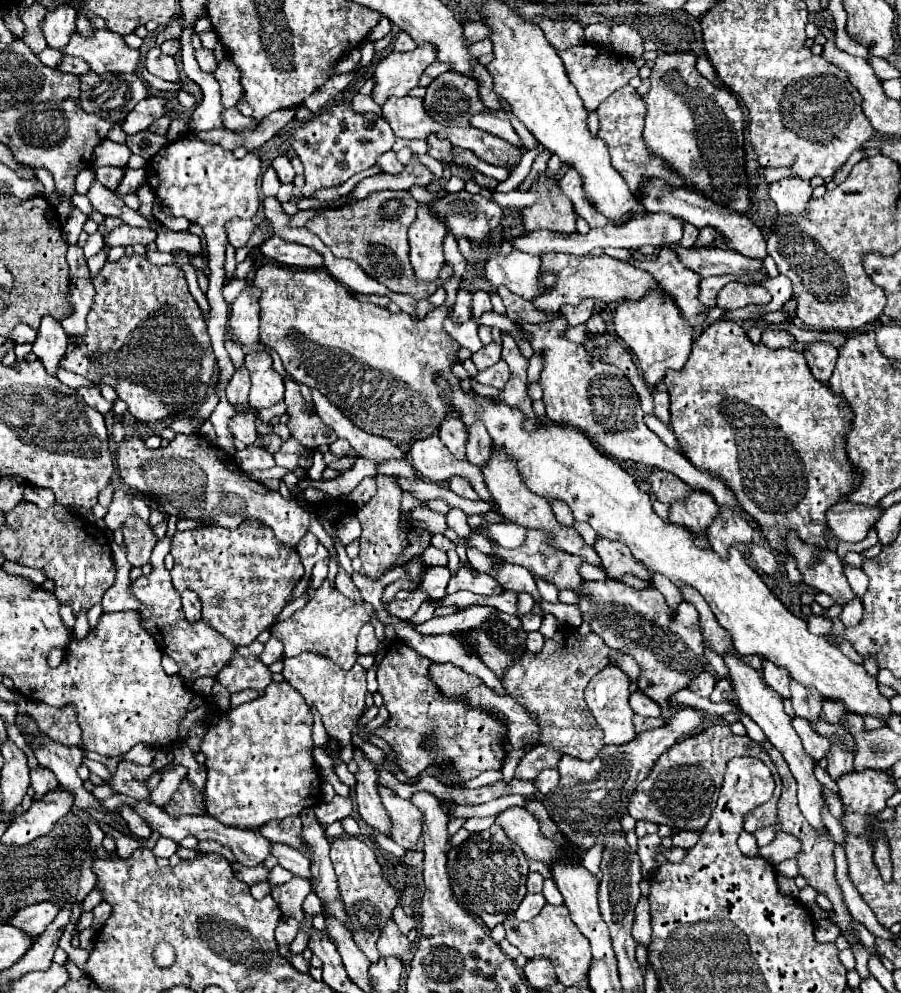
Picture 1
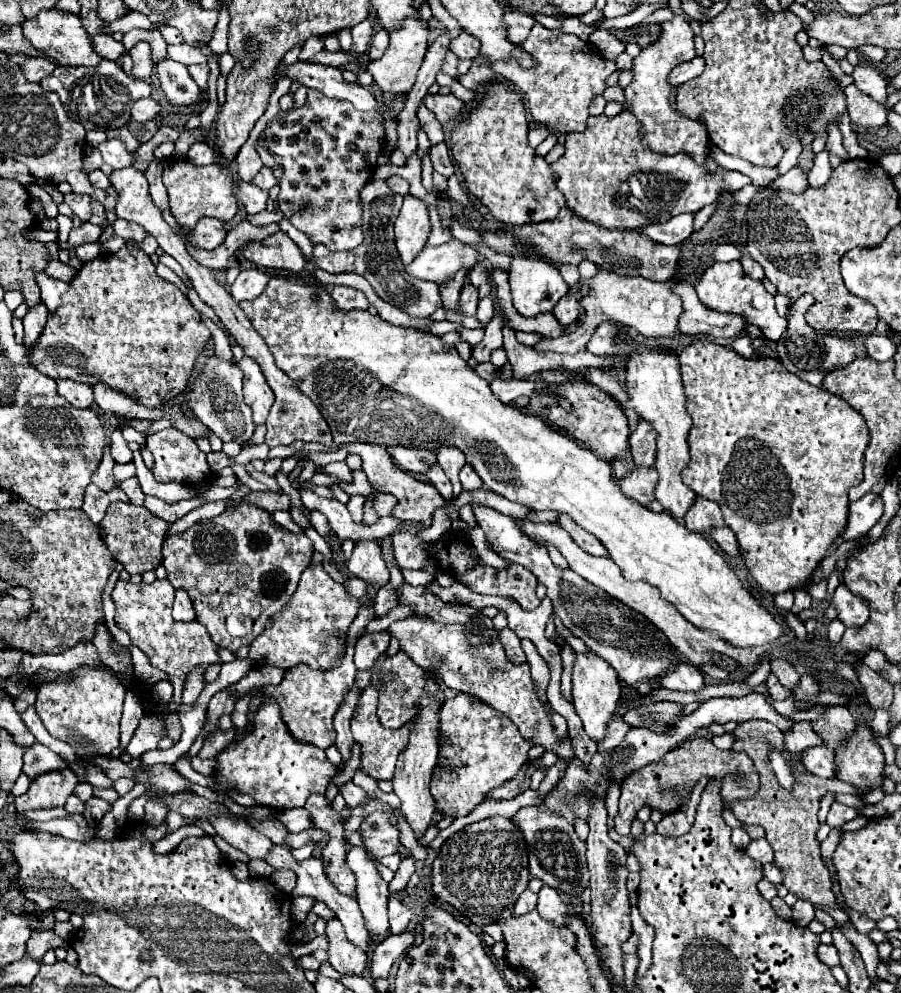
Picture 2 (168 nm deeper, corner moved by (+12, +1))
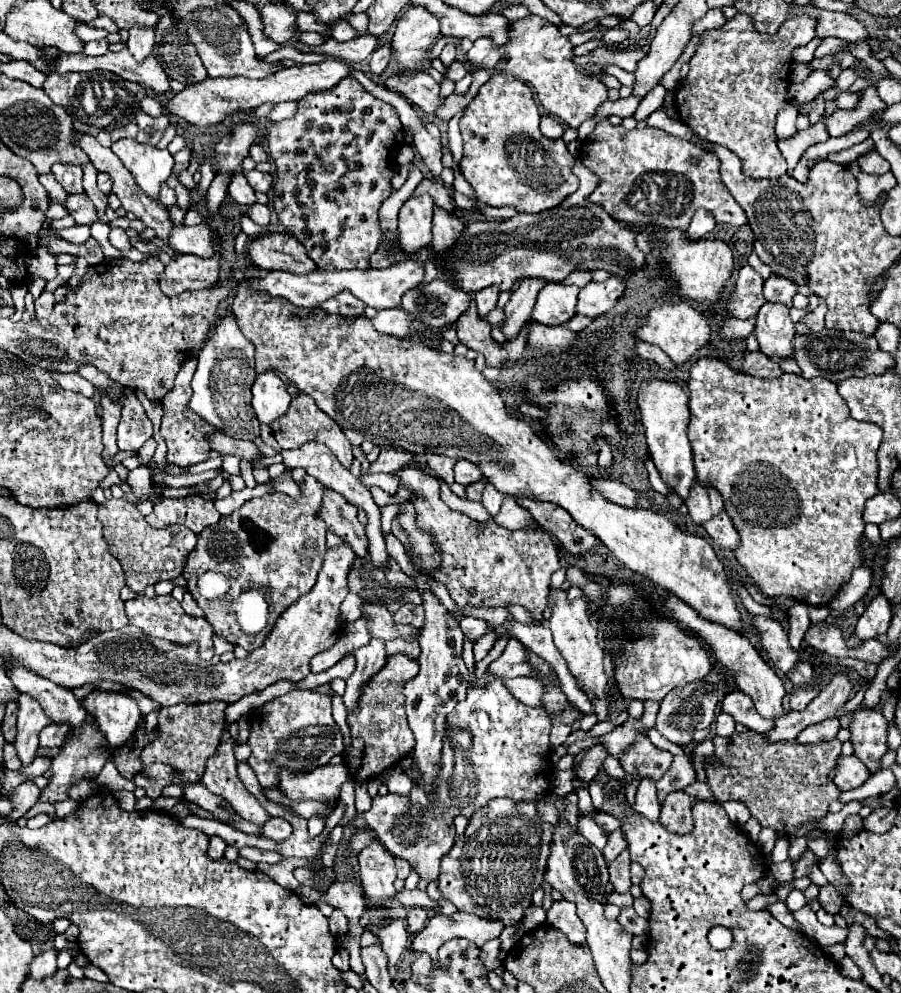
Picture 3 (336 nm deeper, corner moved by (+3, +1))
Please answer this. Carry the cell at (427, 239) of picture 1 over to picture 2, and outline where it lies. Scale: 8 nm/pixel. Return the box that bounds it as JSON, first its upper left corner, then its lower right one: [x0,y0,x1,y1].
[395,195,431,265]

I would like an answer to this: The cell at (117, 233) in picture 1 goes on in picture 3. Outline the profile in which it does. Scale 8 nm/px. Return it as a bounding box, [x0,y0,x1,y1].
[58,225,90,243]

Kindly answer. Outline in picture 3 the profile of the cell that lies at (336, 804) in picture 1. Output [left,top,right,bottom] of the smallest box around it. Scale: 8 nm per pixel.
[262,817,292,841]

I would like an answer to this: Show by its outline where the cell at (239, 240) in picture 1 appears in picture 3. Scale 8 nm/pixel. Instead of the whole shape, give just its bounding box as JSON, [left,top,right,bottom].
[168,223,214,257]

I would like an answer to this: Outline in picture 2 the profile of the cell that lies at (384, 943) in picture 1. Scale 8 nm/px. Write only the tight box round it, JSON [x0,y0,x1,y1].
[347,845,389,941]

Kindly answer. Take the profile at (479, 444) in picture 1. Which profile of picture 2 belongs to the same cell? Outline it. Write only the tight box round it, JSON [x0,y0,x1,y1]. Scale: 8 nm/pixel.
[459,463,483,491]

